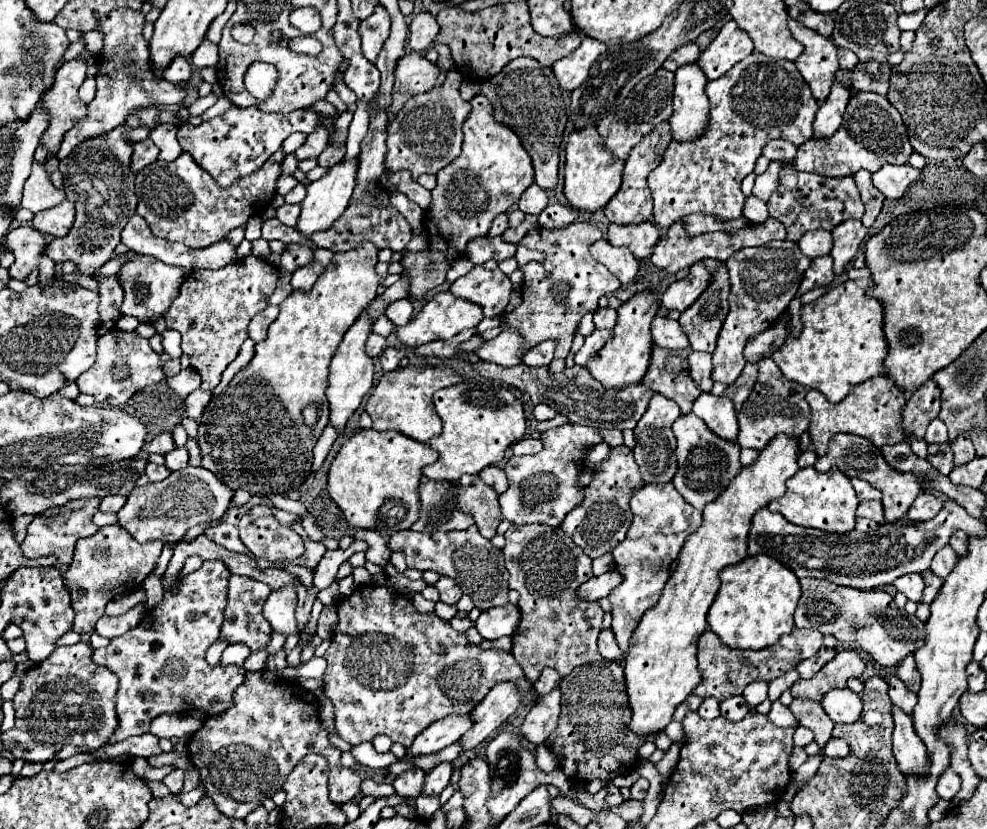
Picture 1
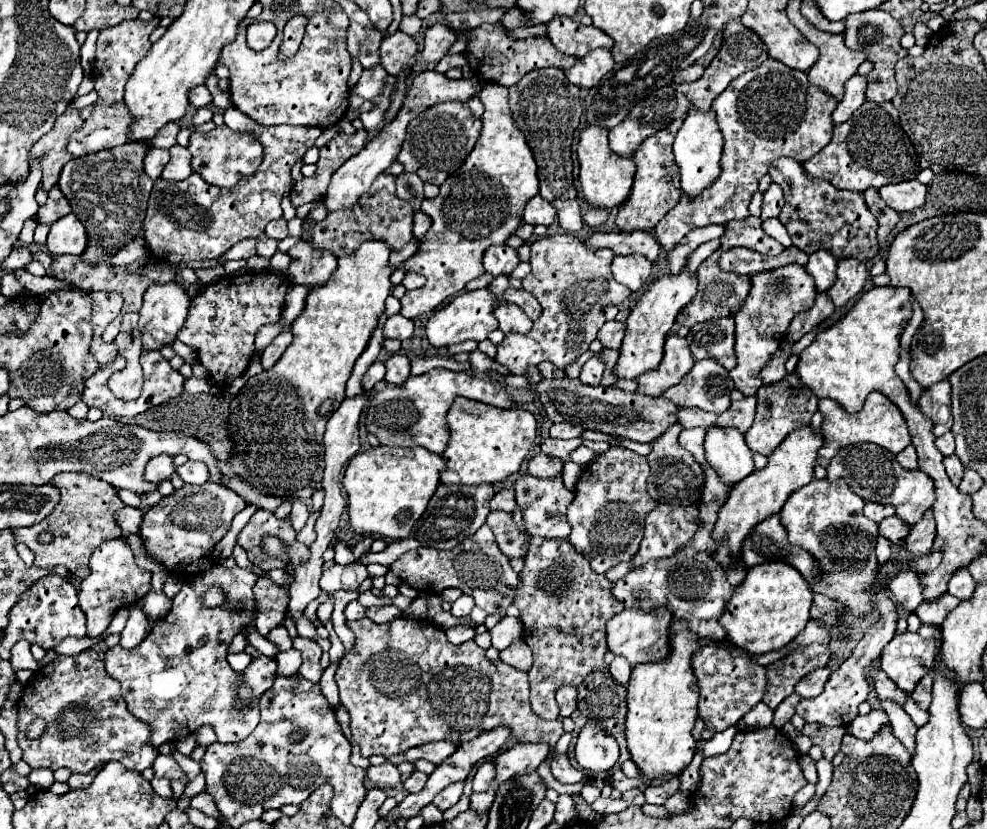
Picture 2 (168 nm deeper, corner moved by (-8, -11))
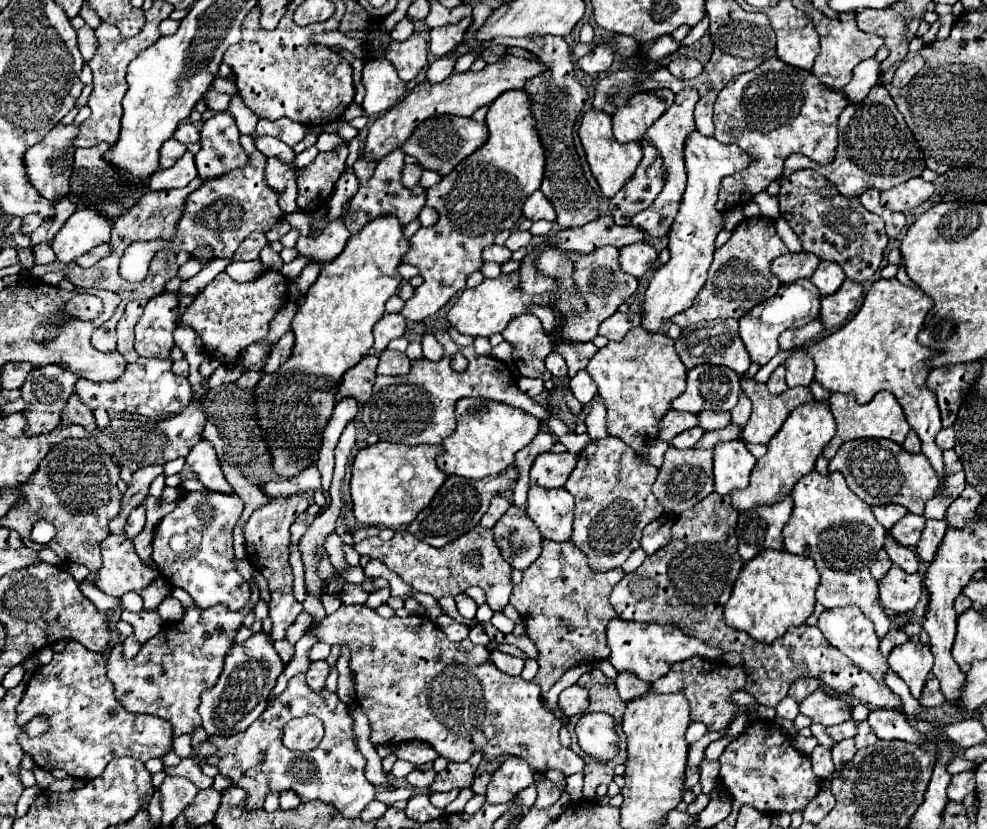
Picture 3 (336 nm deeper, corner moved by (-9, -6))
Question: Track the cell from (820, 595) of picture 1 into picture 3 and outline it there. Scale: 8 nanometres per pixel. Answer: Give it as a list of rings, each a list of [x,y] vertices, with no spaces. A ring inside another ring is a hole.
[[[906,641],[904,645],[896,647],[888,657],[890,667],[908,683],[910,693],[920,699],[924,681],[928,673],[932,671],[934,657],[930,653],[930,647],[922,647],[920,643]]]

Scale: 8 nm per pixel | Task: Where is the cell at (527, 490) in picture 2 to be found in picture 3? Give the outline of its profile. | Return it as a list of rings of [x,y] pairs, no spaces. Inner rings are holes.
[[[532,487],[528,491],[528,515],[544,539],[568,541],[574,521],[574,497],[566,489]]]

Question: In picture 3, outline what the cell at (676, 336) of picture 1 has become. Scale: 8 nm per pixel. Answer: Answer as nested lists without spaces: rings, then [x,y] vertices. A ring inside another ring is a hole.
[[[632,327],[622,341],[610,341],[602,347],[586,371],[606,401],[608,435],[622,439],[642,463],[648,463],[646,447],[658,437],[660,419],[670,409],[672,399],[680,397],[686,389],[686,367],[674,351],[674,339],[668,339],[664,333],[648,333],[642,327]]]

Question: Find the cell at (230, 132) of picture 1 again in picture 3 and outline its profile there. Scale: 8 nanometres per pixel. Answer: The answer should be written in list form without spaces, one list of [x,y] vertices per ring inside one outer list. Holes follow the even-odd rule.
[[[216,113],[204,121],[200,131],[200,145],[196,169],[202,179],[214,179],[230,173],[246,163],[246,151],[240,145],[240,132],[232,115]]]

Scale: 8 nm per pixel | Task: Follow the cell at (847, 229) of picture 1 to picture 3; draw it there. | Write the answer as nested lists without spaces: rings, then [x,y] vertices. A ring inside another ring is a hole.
[[[846,279],[844,285],[830,297],[822,297],[820,321],[826,329],[844,323],[844,319],[854,311],[856,301],[862,295],[862,283]]]

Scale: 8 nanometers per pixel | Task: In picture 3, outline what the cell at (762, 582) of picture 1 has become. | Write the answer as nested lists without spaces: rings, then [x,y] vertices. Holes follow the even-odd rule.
[[[766,549],[744,563],[724,607],[724,619],[730,627],[746,631],[752,639],[772,643],[782,637],[788,627],[802,625],[812,615],[818,579],[820,577],[812,559],[786,553],[784,549]]]

